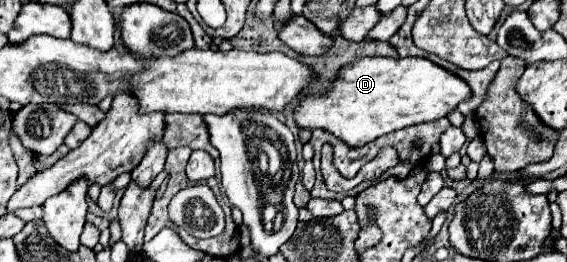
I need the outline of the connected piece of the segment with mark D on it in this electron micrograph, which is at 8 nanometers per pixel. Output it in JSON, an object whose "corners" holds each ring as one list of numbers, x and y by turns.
{"corners":[[374,56,360,58,342,68,332,90,322,96,308,96,296,106,294,118,300,128,330,130,356,148,388,132,444,118,468,96,472,96,470,86,460,76,428,58]]}

